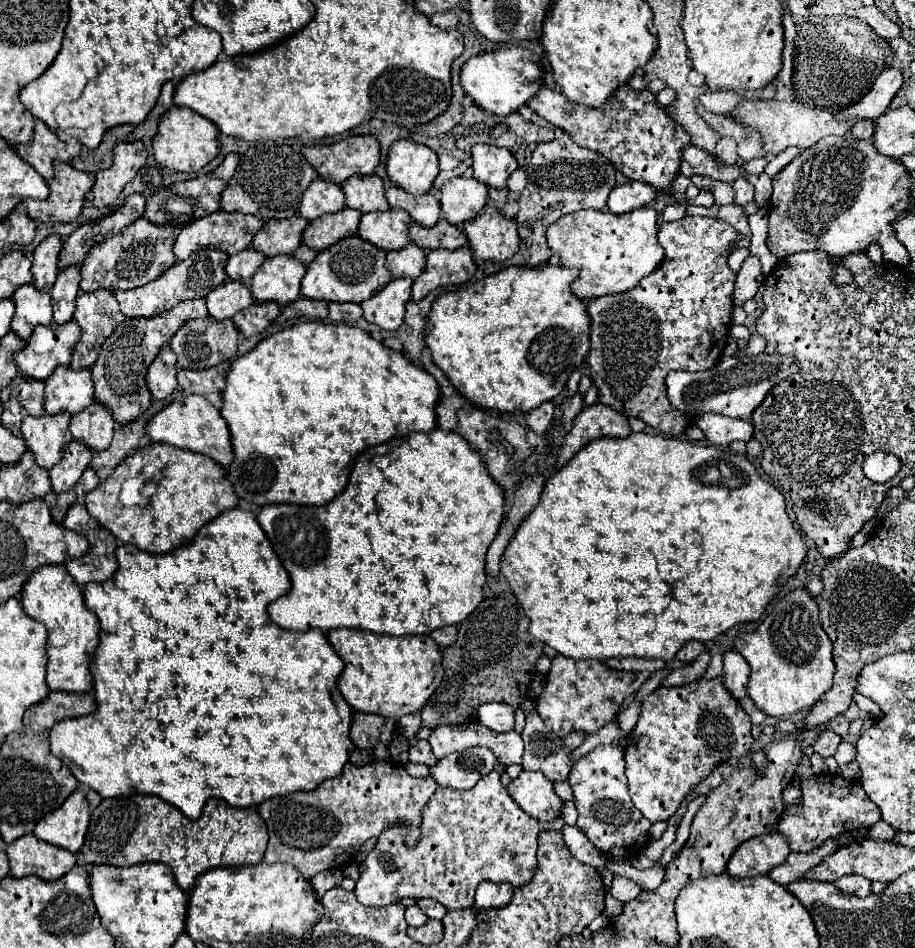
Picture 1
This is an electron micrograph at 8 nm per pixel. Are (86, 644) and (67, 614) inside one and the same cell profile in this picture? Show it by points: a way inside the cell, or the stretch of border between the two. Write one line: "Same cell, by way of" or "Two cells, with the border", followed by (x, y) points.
Same cell, by way of (81, 623)

